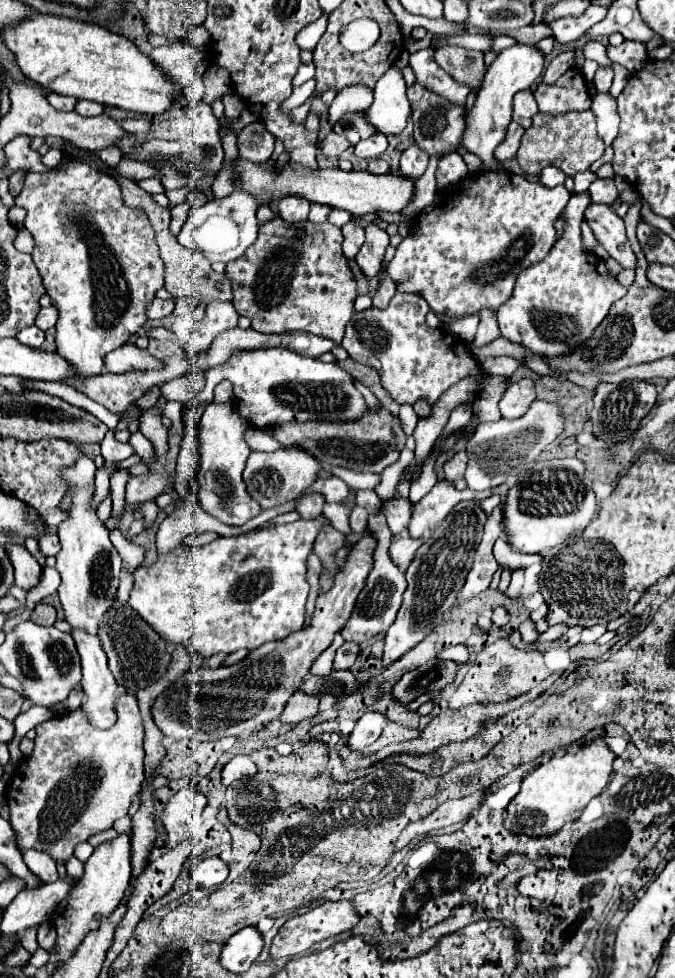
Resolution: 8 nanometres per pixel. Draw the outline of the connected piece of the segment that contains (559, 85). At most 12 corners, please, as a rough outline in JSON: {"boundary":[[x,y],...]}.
{"boundary":[[580,70],[556,84],[538,84],[534,98],[542,114],[560,116],[590,108]]}

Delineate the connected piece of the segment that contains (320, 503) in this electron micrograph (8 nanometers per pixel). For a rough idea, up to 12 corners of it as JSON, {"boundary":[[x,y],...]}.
{"boundary":[[310,492],[298,500],[296,512],[310,520],[322,514],[326,498]]}

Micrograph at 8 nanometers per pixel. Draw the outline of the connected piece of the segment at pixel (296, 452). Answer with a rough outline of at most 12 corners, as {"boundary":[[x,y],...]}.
{"boundary":[[302,446],[254,450],[244,484],[262,508],[296,500],[322,464]]}

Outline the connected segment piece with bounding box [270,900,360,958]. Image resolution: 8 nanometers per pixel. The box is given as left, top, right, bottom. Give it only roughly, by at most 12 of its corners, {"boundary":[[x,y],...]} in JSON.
{"boundary":[[352,900],[324,902],[290,918],[272,958],[308,952],[360,922]]}

